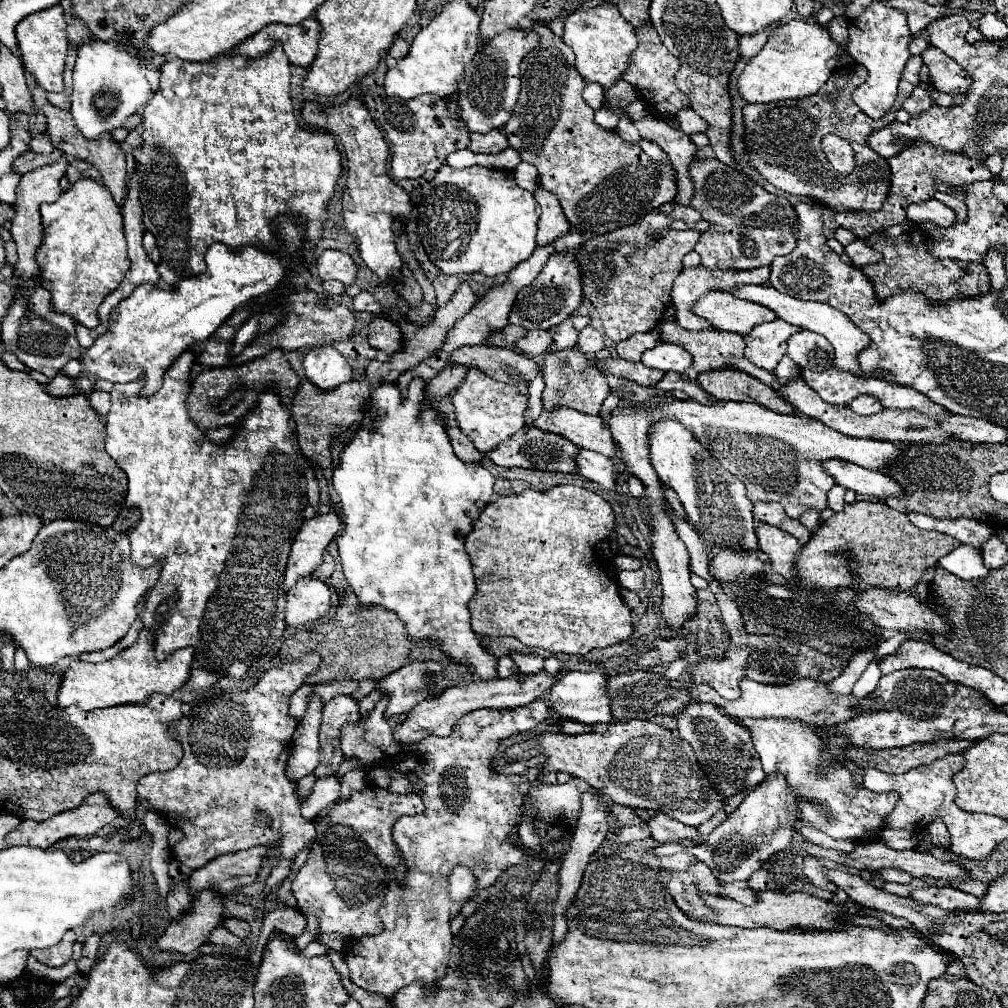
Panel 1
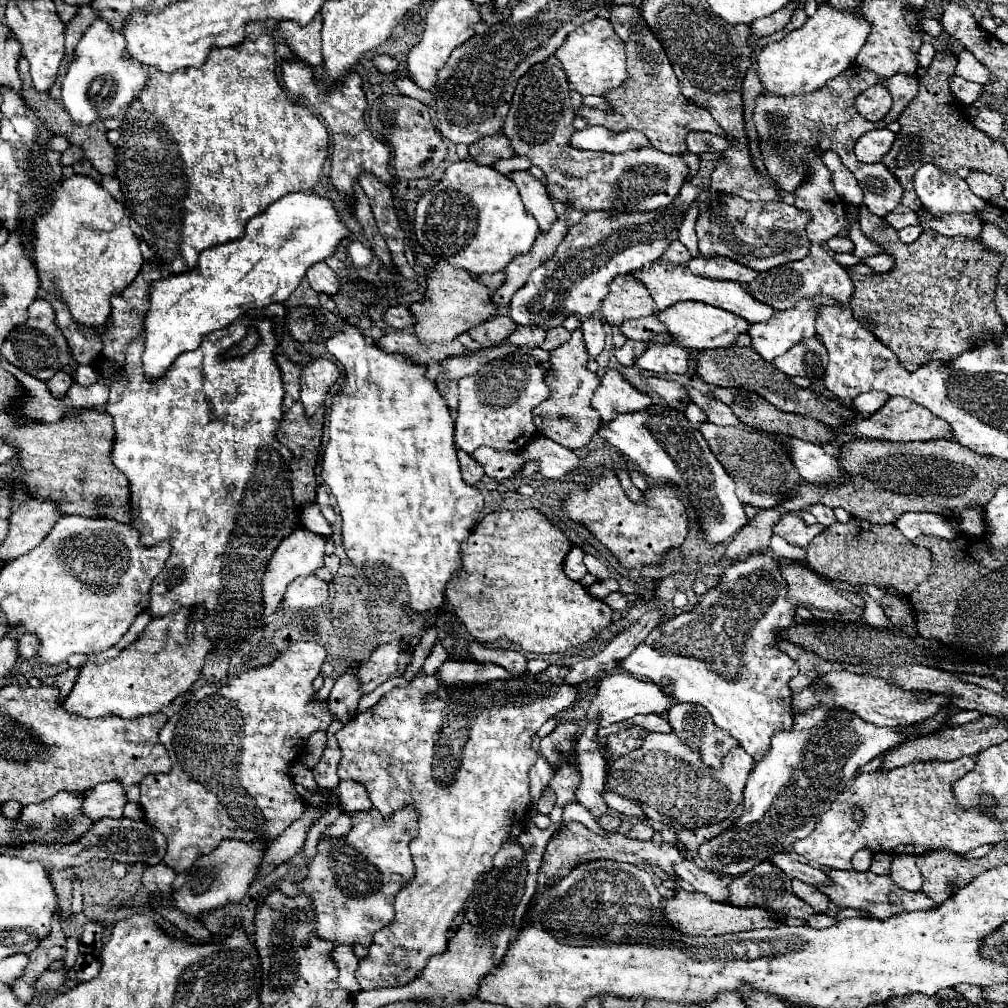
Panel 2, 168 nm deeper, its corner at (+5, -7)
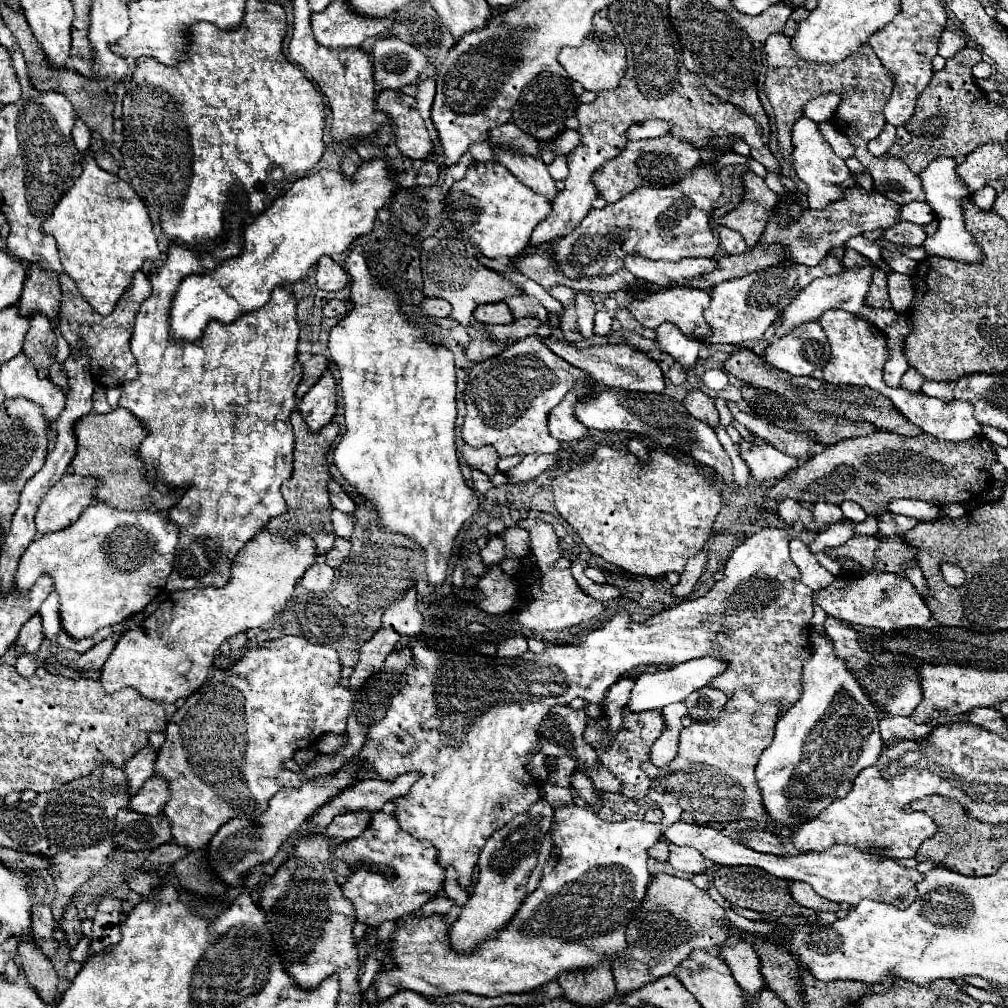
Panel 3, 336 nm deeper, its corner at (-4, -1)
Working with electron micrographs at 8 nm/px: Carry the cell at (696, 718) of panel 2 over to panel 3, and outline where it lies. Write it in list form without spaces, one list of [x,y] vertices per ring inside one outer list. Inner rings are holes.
[[[702,687],[698,689],[698,693],[692,693],[686,699],[686,707],[690,709],[690,717],[694,721],[704,721],[704,719],[714,719],[722,711],[726,701],[728,697],[724,691],[714,687]]]

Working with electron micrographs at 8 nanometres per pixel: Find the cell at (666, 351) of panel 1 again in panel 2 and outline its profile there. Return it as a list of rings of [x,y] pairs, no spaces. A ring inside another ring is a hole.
[[[673,343],[665,347],[649,347],[645,355],[637,359],[637,367],[659,375],[685,373],[689,369],[689,351]]]

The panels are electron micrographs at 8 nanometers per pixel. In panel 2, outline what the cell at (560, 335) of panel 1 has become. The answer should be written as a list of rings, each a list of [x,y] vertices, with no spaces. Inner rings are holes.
[[[555,327],[555,329],[549,329],[547,331],[547,337],[545,337],[545,341],[543,341],[543,349],[545,351],[553,351],[553,349],[557,349],[557,347],[561,347],[563,343],[567,343],[569,341],[569,337],[571,337],[571,333],[565,329],[565,327]]]

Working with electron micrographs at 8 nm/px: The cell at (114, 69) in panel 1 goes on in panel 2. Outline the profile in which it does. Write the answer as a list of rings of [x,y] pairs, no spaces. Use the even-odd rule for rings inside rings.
[[[95,19],[91,27],[83,33],[81,41],[75,47],[71,67],[63,79],[63,103],[77,125],[91,125],[95,121],[113,119],[137,99],[137,95],[147,85],[147,73],[141,63],[125,55],[127,43],[125,37],[117,31],[111,31],[109,23]]]

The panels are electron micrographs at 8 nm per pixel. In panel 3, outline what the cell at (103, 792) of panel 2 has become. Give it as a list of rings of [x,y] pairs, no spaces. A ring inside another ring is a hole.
[[[148,743],[146,747],[142,747],[128,763],[126,763],[126,777],[130,781],[130,793],[136,793],[142,783],[152,777],[154,773],[154,761],[156,761],[156,755],[158,751]]]

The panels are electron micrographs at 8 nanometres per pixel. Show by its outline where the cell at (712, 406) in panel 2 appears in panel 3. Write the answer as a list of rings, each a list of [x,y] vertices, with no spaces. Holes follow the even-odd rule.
[[[728,403],[734,419],[742,425],[746,425],[750,431],[754,431],[758,437],[766,439],[770,445],[774,445],[776,449],[784,451],[786,455],[792,455],[800,461],[806,461],[810,459],[808,455],[808,449],[814,445],[814,441],[810,441],[810,437],[806,435],[800,435],[800,433],[786,433],[786,429],[778,429],[774,425],[770,425],[768,421],[764,419],[758,419],[750,413],[744,413],[736,407],[736,403]]]

